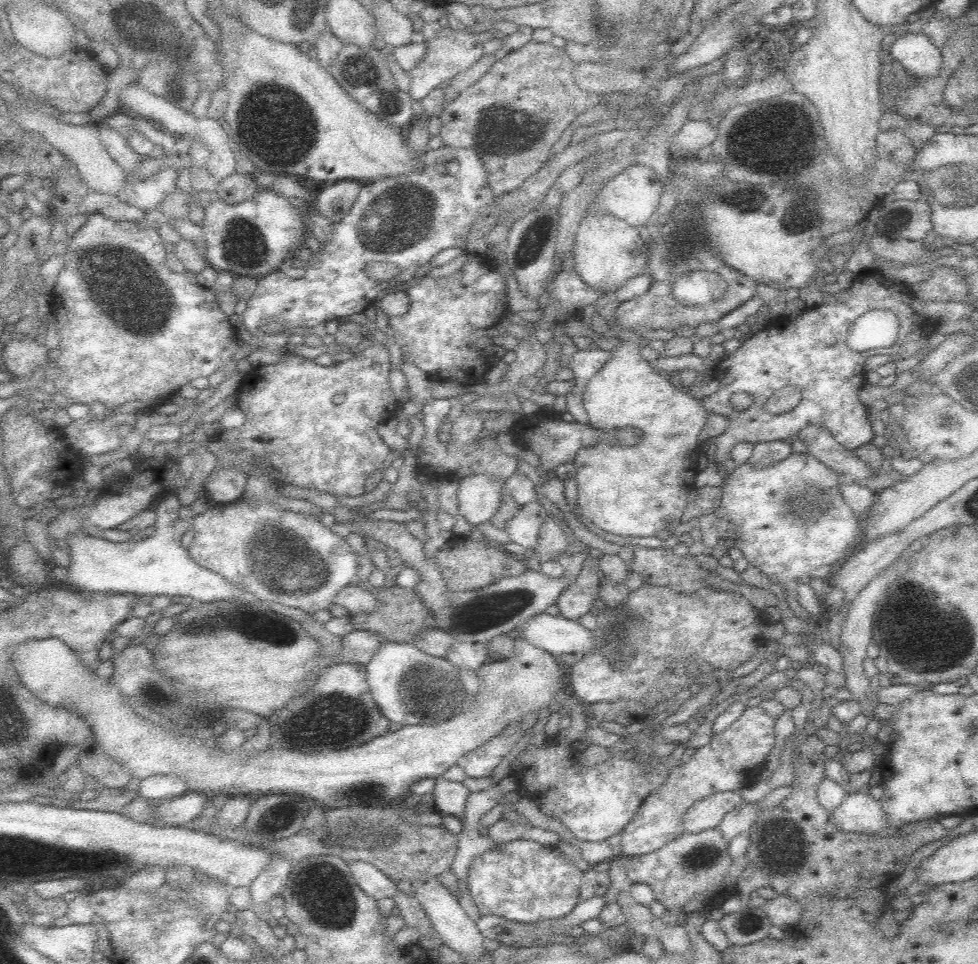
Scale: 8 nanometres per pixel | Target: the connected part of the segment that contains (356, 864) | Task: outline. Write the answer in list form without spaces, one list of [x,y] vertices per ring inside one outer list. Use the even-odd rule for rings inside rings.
[[[354,860],[354,862],[350,862],[349,869],[356,884],[368,893],[368,896],[376,900],[380,900],[380,898],[393,899],[396,896],[397,883],[373,864]]]

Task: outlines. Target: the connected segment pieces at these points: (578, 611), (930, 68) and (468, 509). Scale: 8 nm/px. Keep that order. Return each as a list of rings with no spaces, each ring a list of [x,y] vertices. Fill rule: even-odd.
[[[583,563],[580,572],[568,584],[568,588],[558,597],[560,614],[570,620],[579,620],[581,616],[594,611],[594,601],[599,599],[601,587],[600,571],[594,565]]]
[[[921,30],[901,34],[888,41],[889,53],[895,57],[907,74],[917,78],[936,76],[942,64],[941,49]]]
[[[475,474],[460,479],[458,511],[471,526],[489,521],[499,508],[503,490],[502,481],[494,475]]]

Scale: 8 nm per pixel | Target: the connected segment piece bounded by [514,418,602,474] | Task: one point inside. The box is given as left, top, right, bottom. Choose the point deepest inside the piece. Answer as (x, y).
(555, 442)

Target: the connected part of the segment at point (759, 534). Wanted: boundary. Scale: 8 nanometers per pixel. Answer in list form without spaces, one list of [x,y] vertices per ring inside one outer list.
[[[792,453],[766,468],[754,467],[748,462],[737,465],[732,473],[725,474],[721,501],[716,507],[718,543],[727,549],[738,548],[747,562],[759,568],[773,583],[795,590],[813,624],[826,619],[827,610],[821,606],[822,600],[818,601],[816,593],[810,590],[809,575],[820,566],[837,567],[851,553],[848,548],[860,537],[860,518],[841,496],[839,483],[838,475],[810,453]]]

